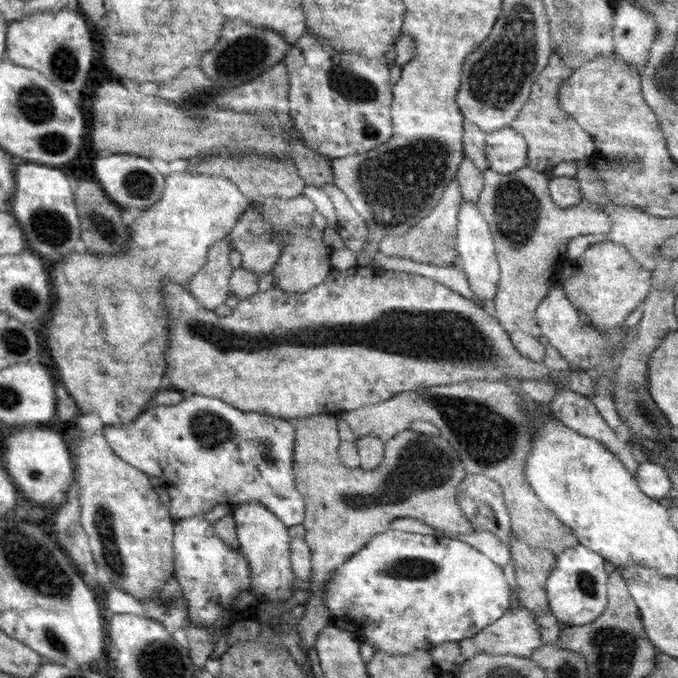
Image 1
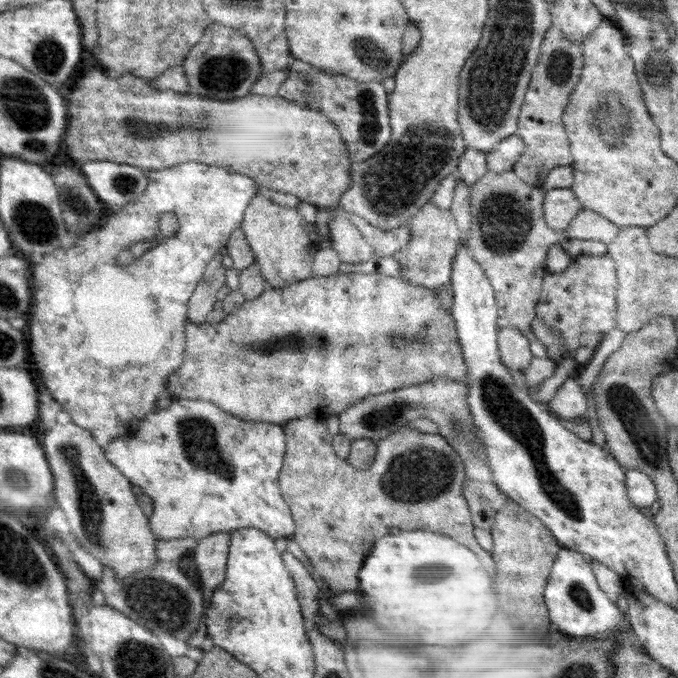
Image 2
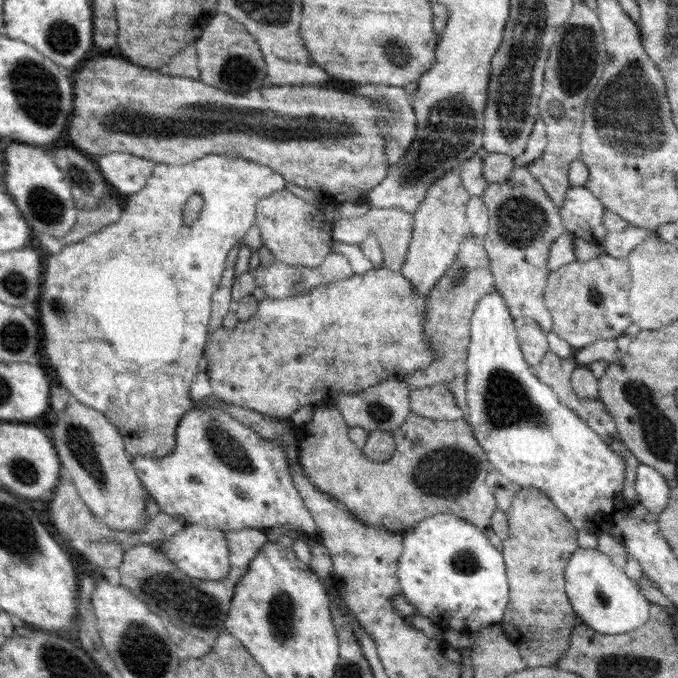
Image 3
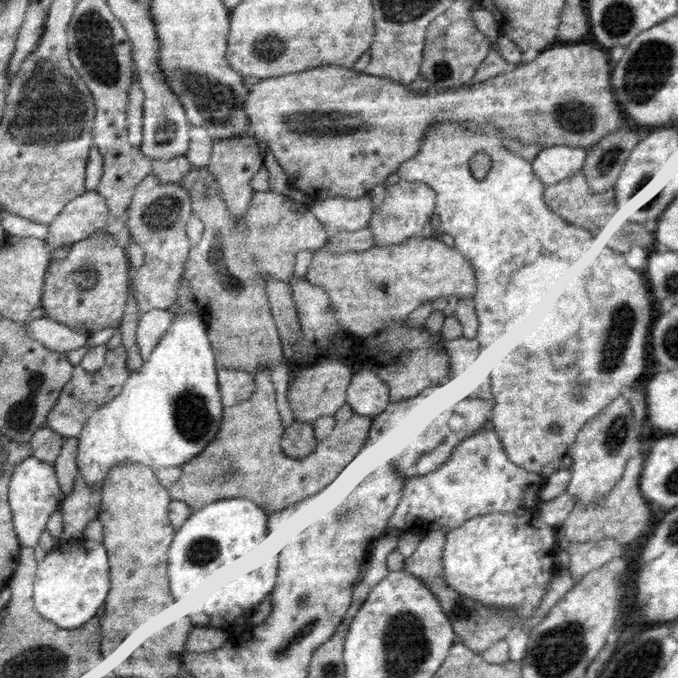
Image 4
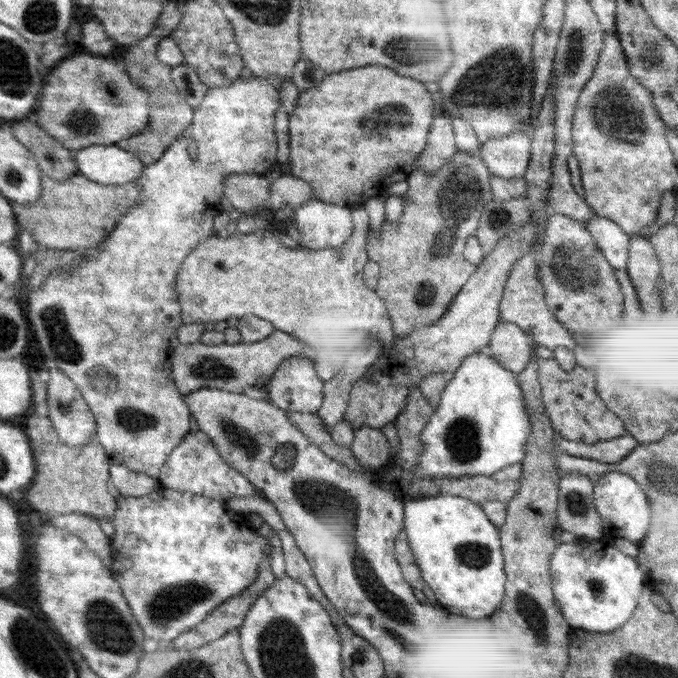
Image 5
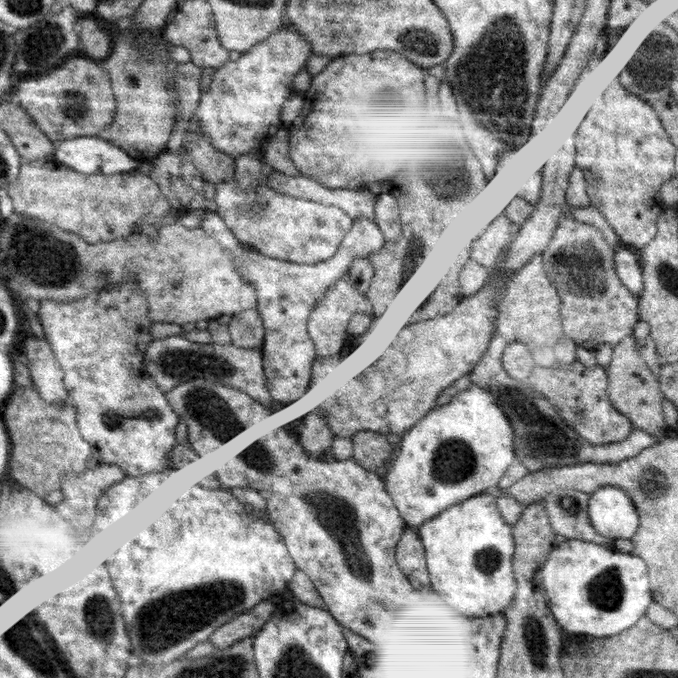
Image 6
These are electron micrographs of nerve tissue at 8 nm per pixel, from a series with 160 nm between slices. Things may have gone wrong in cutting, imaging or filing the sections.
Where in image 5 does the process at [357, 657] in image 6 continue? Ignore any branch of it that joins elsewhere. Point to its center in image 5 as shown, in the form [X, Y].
[359, 656]

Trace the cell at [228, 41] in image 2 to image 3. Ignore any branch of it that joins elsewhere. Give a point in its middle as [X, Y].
[228, 57]

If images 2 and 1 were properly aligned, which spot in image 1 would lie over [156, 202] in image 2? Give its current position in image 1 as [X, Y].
[160, 196]

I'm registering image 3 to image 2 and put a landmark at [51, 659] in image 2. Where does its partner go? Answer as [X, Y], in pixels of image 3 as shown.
[73, 654]

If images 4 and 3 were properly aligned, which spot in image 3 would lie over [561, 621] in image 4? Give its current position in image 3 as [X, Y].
[125, 611]

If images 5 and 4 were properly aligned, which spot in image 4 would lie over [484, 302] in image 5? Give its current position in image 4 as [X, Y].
[187, 295]

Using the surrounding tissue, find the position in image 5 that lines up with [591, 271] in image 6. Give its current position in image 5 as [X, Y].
[582, 261]

